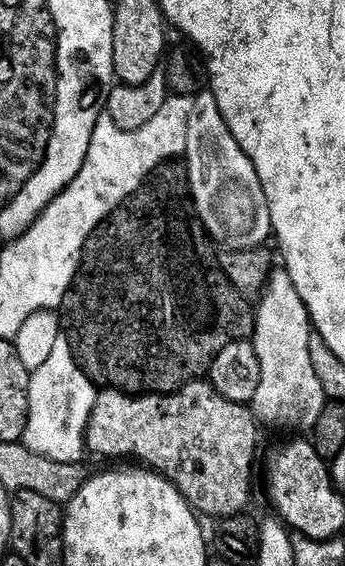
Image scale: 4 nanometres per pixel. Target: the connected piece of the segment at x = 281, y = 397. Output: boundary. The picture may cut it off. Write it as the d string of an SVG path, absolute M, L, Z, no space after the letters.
M282 268L270 271L259 299L259 314L267 318L267 330L259 330L253 337L259 361L259 382L251 396L249 409L260 427L314 431L321 412L329 405L329 399L321 380L317 380L313 362L309 360L309 340L313 337L311 318L306 312L301 313L301 296L297 296L293 280L289 280L286 270Z

